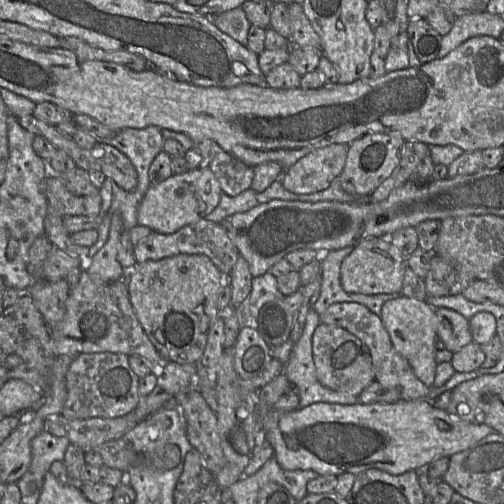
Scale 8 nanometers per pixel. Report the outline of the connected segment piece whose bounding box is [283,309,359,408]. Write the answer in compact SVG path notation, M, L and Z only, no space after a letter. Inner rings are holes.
M311 309L305 317L301 336L294 344L290 359L284 367L283 373L286 378L290 384L297 387L299 408L304 408L314 403L358 403L358 397L329 389L323 386L316 376L312 353L312 337L319 324L319 315Z

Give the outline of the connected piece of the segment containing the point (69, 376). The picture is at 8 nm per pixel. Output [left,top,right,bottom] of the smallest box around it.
[61,353,141,419]

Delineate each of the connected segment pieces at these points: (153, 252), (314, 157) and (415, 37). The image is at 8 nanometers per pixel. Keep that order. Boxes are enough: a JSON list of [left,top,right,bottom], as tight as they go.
[[133,219,239,277],[281,144,348,194],[406,19,442,64]]

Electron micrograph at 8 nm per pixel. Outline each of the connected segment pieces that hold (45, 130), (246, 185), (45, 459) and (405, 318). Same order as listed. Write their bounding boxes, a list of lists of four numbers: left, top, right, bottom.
[[16,115,137,191],[195,140,254,197],[27,432,70,492],[379,294,437,387]]

